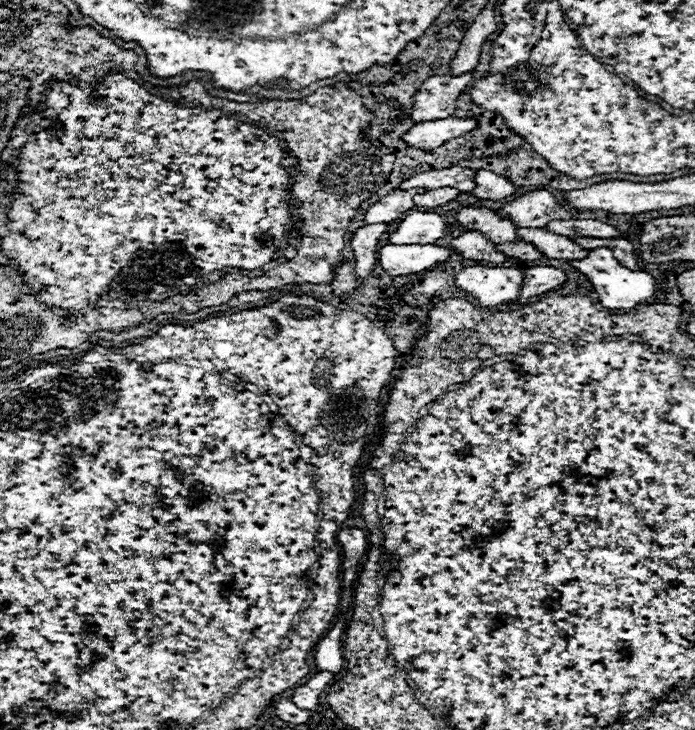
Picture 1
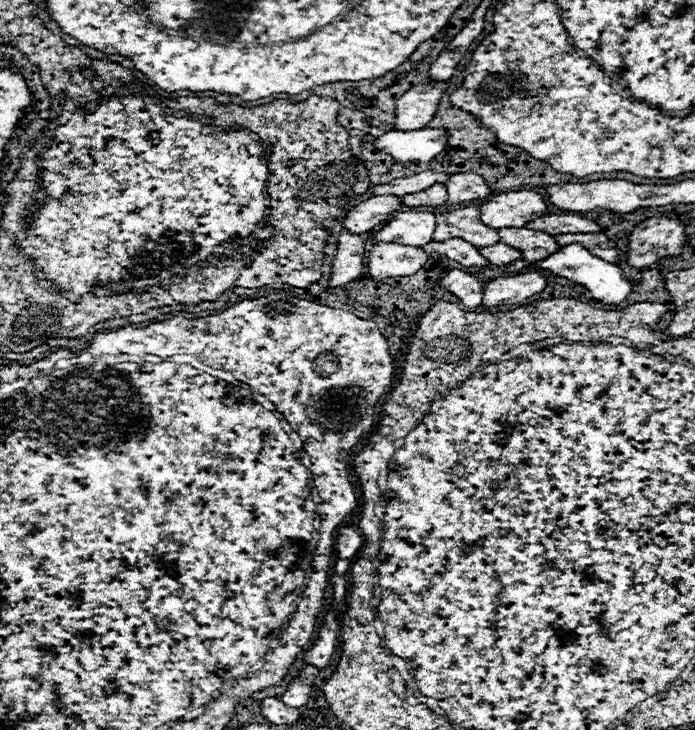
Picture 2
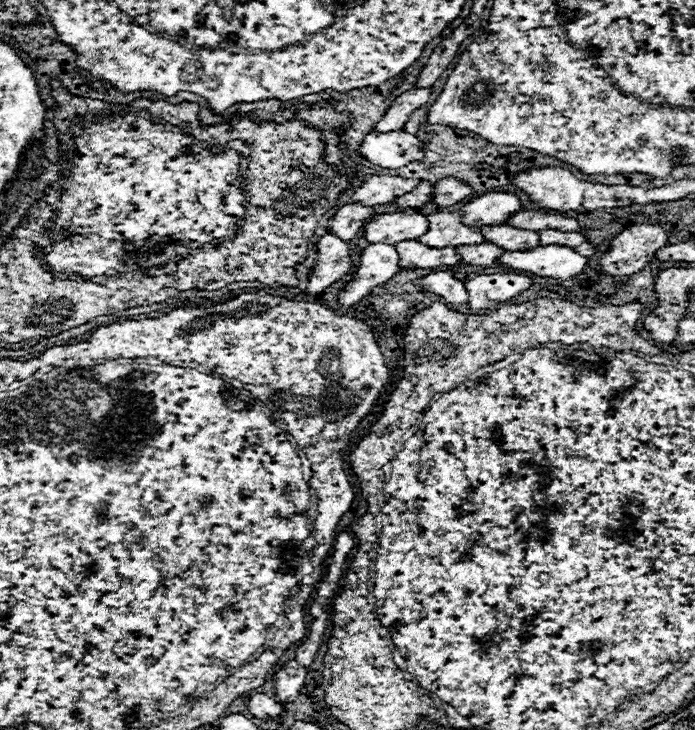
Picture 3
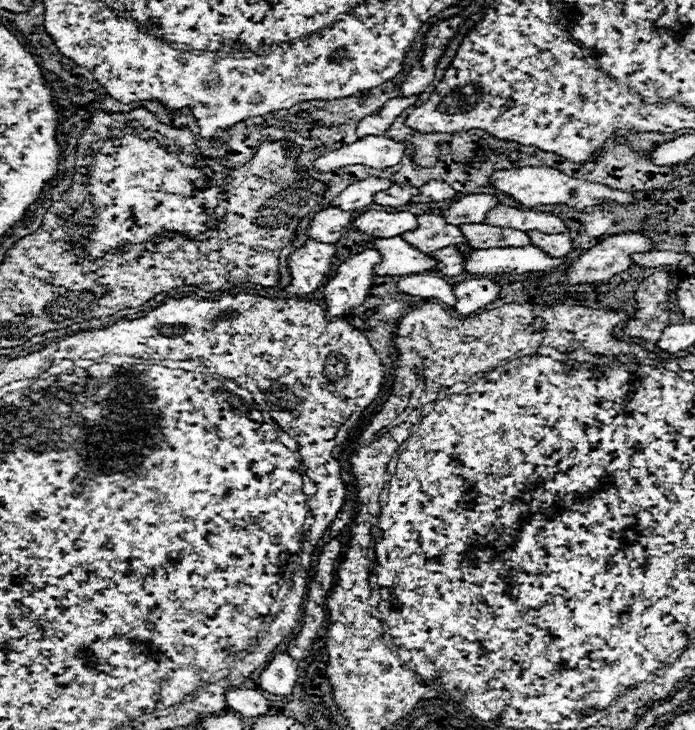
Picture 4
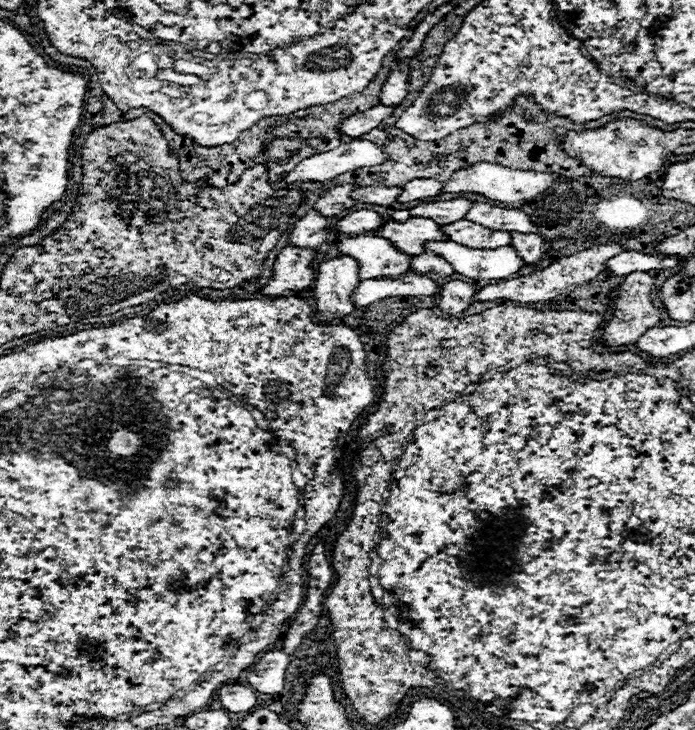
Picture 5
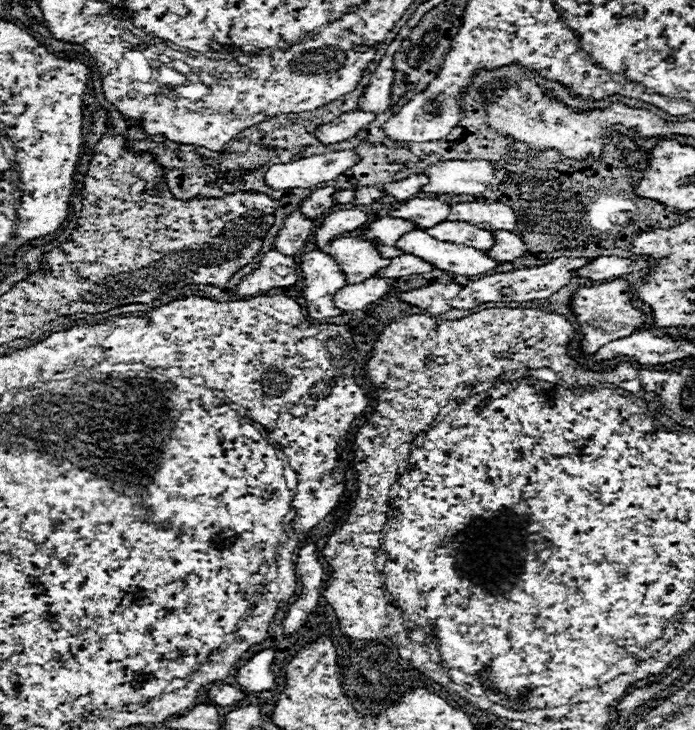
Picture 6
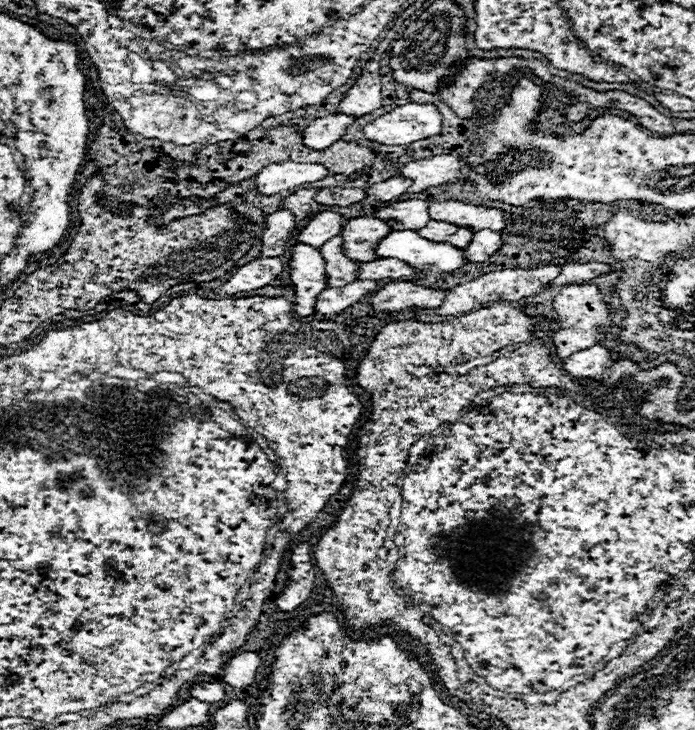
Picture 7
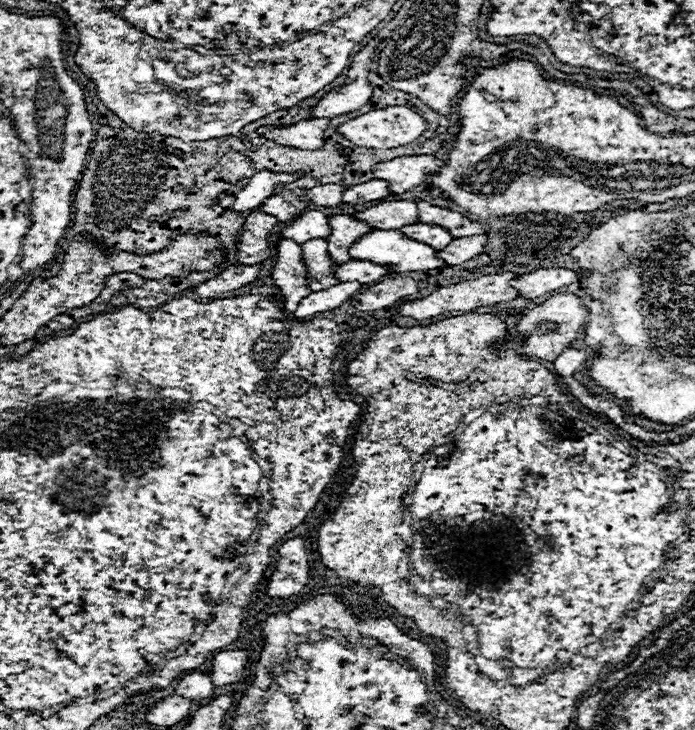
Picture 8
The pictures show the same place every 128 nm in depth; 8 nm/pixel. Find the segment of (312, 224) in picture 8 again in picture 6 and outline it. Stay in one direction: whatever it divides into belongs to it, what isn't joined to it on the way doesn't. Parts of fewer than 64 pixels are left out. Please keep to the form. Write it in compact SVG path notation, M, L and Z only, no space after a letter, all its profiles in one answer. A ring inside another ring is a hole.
M336 210L330 212L322 224L314 230L314 242L322 248L324 244L332 242L336 236L344 236L350 232L356 232L358 228L368 224L368 214L362 210Z

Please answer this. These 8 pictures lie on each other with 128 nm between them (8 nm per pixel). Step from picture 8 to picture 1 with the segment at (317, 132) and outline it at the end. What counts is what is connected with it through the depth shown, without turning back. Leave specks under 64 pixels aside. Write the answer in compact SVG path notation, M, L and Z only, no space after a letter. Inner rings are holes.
M472 72L452 76L452 74L440 74L430 76L420 90L414 96L414 108L412 108L412 120L424 122L424 120L438 120L444 116L454 116L456 112L456 100L464 92L464 88L474 80Z

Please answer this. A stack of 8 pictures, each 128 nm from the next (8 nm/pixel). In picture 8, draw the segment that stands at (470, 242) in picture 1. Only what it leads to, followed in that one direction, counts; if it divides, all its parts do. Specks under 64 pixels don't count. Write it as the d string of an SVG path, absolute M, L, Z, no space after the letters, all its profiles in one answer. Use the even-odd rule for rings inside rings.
M324 238L306 242L304 256L304 260L308 260L308 284L312 286L312 292L340 284L340 280L336 278L338 264L328 256L328 242Z

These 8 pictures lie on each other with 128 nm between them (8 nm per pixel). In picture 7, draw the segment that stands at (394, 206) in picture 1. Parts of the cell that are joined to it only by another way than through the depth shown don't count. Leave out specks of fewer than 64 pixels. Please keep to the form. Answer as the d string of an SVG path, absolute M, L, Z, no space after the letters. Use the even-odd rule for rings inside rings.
M278 210L266 218L262 234L262 256L282 256L288 248L288 238L296 232L296 218L288 210Z

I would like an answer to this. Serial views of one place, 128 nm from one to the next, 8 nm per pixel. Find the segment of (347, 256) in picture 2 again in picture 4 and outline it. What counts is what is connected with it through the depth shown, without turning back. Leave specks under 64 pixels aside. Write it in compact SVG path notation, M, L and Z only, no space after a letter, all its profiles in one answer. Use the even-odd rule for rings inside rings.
M308 240L304 248L290 256L288 266L292 272L292 284L284 290L298 296L314 292L330 276L334 256L334 244L318 244L318 240Z

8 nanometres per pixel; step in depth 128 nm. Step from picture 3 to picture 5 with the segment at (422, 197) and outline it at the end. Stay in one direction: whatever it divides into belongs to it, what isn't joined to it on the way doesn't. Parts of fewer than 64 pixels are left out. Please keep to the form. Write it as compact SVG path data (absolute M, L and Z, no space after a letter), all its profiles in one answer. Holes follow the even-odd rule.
M364 186L352 192L352 198L356 202L364 202L364 204L378 204L378 206L390 206L396 202L396 198L400 196L400 188L396 186Z

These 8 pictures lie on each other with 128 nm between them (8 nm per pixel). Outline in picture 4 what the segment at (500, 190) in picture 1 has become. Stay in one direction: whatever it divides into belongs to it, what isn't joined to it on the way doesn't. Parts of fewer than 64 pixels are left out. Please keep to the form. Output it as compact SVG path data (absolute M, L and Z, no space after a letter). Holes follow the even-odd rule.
M432 180L420 186L420 194L412 198L412 202L444 202L456 196L456 190L442 180Z

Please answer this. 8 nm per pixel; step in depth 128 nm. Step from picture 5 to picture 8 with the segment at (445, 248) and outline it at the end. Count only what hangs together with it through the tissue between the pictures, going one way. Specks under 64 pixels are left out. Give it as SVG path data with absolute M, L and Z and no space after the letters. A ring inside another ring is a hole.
M372 230L370 234L356 240L356 244L350 248L350 254L354 260L370 260L374 264L390 266L392 272L420 272L432 268L446 268L444 260L436 256L436 248L408 238L400 230Z

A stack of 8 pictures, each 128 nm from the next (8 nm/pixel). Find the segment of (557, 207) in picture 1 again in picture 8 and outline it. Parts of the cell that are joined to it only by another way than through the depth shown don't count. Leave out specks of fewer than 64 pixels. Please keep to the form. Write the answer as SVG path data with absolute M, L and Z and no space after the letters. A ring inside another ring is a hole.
M384 200L378 206L358 212L356 218L366 220L372 228L400 228L418 222L418 206L412 200Z

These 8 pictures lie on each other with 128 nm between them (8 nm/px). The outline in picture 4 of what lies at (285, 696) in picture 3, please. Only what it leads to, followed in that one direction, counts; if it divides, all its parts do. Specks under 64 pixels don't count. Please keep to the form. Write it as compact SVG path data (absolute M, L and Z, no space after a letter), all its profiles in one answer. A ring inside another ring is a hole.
M278 654L262 670L258 686L270 694L288 696L292 694L296 680L298 680L298 662L292 660L288 654Z

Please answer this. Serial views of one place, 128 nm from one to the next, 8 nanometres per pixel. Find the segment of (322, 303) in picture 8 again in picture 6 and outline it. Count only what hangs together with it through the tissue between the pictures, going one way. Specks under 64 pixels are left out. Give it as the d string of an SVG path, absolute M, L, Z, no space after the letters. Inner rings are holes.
M372 276L360 284L350 284L350 286L342 288L340 292L336 292L334 302L344 312L362 310L362 308L370 306L372 302L376 302L378 298L382 298L384 294L388 294L390 290L394 290L394 286L390 286L384 278Z

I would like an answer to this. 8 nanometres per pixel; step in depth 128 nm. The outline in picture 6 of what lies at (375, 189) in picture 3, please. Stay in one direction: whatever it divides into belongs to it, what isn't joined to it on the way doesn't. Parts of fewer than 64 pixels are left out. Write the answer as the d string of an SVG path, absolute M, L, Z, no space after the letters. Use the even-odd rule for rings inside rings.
M332 186L318 188L312 196L308 196L308 198L302 202L300 212L302 212L304 216L310 216L312 220L326 216L326 214L332 210L332 206L336 204L336 200L332 198L334 192L336 192L336 190L334 190Z

